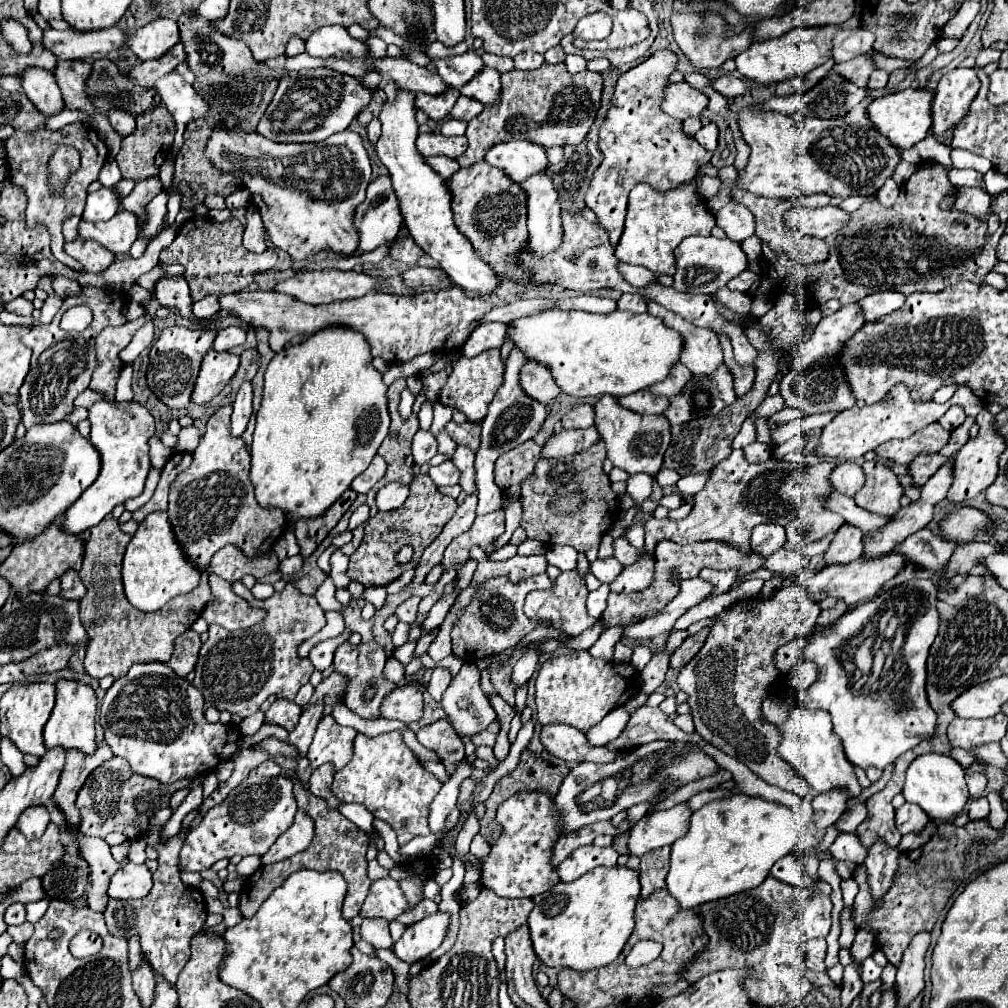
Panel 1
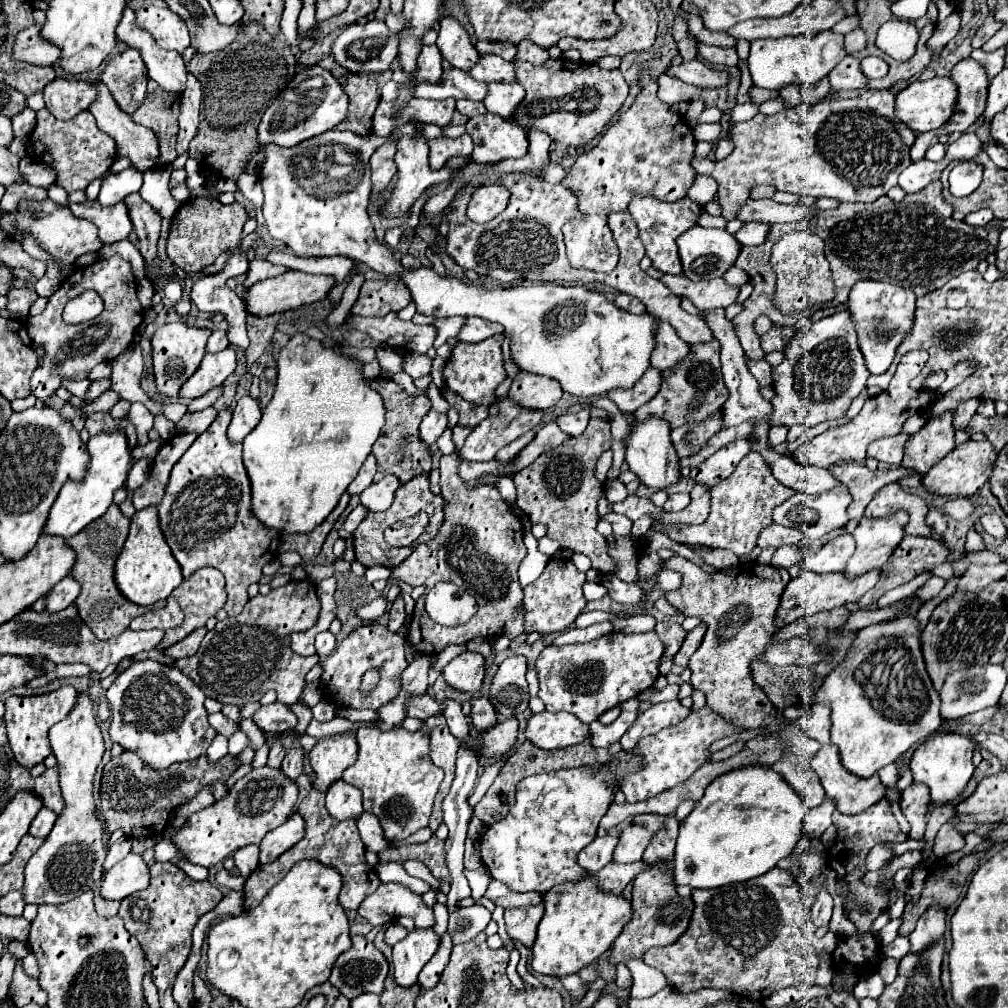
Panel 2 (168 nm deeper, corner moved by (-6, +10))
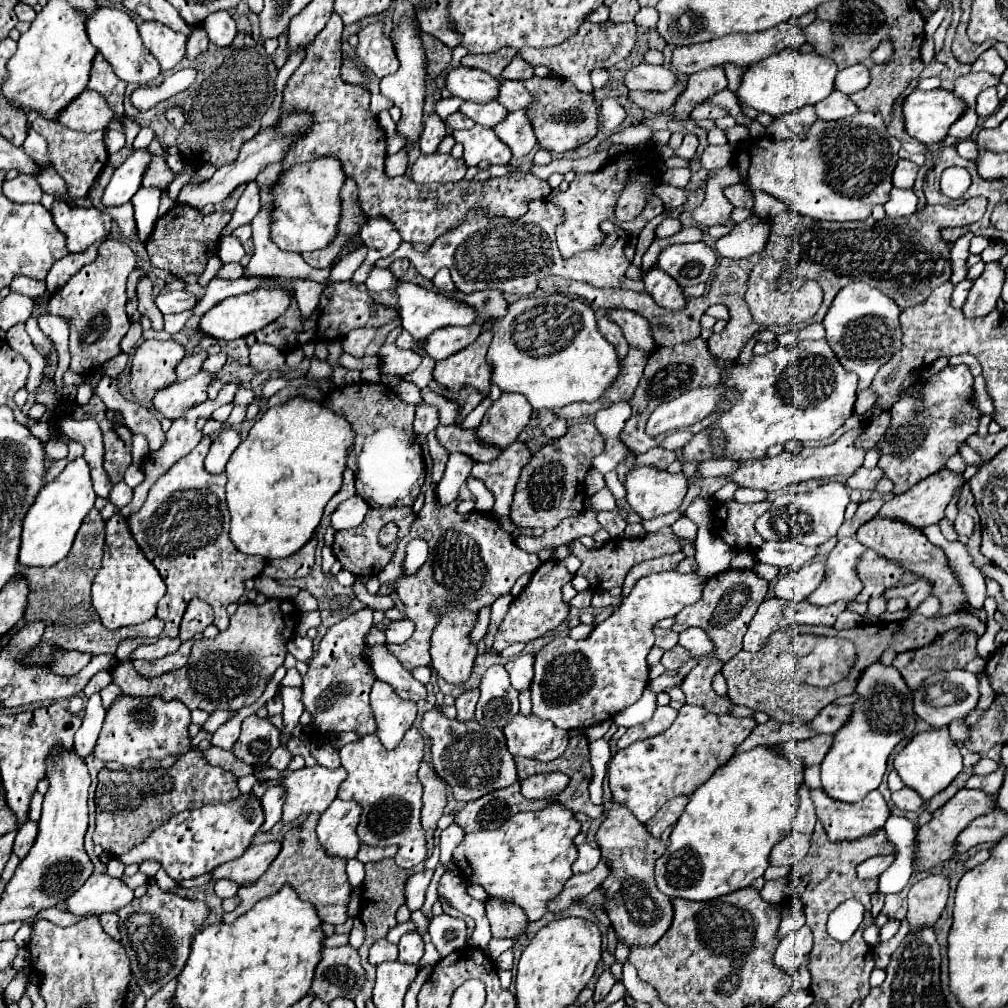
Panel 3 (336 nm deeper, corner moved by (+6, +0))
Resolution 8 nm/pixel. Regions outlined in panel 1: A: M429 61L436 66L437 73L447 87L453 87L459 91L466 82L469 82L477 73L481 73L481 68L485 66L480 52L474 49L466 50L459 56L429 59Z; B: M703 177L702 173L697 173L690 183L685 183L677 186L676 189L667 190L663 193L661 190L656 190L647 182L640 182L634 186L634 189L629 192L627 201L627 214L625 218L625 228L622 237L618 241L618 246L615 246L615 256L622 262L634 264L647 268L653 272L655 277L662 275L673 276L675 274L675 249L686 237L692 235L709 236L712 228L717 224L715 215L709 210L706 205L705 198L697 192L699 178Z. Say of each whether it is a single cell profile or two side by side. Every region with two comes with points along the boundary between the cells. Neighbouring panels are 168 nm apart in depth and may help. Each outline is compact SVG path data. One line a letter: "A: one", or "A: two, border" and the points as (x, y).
A: one
B: one

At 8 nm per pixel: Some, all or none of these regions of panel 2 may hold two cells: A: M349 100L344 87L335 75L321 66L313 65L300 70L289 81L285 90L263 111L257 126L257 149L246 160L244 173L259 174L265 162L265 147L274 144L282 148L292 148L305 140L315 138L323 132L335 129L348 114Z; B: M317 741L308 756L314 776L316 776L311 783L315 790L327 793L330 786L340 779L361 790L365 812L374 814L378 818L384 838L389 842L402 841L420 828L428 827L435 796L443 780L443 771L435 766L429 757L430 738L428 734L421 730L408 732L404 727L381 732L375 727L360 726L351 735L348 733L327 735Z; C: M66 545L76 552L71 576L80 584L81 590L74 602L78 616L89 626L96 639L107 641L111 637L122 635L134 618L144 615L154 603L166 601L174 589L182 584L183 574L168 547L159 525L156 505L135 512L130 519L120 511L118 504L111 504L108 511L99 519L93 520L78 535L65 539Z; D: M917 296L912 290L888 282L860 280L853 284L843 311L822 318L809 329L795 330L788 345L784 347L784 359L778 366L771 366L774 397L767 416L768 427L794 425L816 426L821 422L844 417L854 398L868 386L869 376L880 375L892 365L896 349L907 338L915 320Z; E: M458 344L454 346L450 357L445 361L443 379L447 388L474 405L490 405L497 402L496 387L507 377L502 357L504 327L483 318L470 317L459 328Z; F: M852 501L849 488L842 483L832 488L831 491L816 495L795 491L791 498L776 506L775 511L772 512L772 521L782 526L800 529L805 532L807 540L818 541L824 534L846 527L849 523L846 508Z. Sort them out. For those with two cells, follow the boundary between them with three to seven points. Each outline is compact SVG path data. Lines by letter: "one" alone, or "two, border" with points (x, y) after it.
A: one
B: two, border (355, 733), (357, 743), (355, 762), (342, 774), (341, 779)
C: two, border (130, 519), (127, 536), (113, 564), (112, 575), (118, 591), (126, 599), (143, 606)
D: two, border (845, 308), (850, 313), (855, 329), (856, 341), (865, 367), (871, 374)
E: two, border (503, 334), (495, 333), (477, 342), (459, 342)
F: one

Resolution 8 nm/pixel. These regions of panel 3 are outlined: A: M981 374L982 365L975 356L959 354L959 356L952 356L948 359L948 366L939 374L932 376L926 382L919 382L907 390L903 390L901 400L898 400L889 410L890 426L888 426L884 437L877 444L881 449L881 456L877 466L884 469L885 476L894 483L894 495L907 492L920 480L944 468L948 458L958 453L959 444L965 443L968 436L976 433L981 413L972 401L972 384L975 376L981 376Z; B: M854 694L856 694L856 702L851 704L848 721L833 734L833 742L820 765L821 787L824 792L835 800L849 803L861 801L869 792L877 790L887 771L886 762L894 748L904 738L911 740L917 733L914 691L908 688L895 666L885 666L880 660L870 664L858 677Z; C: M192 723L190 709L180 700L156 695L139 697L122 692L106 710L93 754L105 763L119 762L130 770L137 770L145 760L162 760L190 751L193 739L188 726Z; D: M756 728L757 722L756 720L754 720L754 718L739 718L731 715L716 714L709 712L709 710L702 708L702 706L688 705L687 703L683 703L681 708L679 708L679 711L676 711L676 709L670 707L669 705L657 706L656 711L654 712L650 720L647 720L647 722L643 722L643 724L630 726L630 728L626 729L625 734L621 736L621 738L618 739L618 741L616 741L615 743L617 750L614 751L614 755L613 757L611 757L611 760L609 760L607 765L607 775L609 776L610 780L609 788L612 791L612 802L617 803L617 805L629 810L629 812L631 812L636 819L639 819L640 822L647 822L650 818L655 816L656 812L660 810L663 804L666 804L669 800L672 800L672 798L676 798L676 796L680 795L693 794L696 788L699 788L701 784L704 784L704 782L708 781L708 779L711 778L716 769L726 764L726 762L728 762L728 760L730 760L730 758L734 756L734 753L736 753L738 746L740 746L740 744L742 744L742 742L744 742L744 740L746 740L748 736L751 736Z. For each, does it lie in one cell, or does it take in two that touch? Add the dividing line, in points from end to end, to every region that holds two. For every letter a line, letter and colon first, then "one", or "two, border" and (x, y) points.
A: two, border (948, 366), (966, 367), (974, 377)
B: one
C: one
D: two, border (678, 711), (671, 724), (663, 731), (634, 741), (617, 750)

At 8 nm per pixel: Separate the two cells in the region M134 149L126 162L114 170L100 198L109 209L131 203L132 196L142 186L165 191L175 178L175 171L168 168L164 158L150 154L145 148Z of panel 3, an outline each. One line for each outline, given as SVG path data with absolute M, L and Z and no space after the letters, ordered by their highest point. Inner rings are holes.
M134 148L135 151L119 168L114 170L112 179L108 182L102 198L104 206L118 207L131 203L132 196L142 187L141 181L151 155L145 148Z
M151 155L150 163L142 176L141 185L145 188L155 187L165 191L175 178L175 171L170 170L166 160L159 155Z

